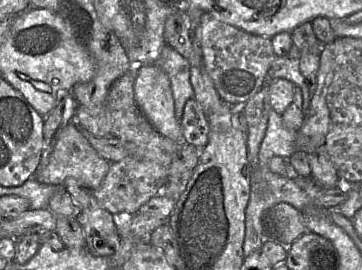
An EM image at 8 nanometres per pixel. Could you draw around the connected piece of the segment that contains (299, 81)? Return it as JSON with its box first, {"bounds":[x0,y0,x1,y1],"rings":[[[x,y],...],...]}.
{"bounds":[263,44,310,117],"rings":[[[294,44],[287,55],[276,57],[268,70],[263,87],[268,87],[277,79],[286,79],[291,81],[302,92],[302,108],[305,117],[310,107],[310,92],[305,83],[305,79],[300,72],[300,57],[301,51]]]}

